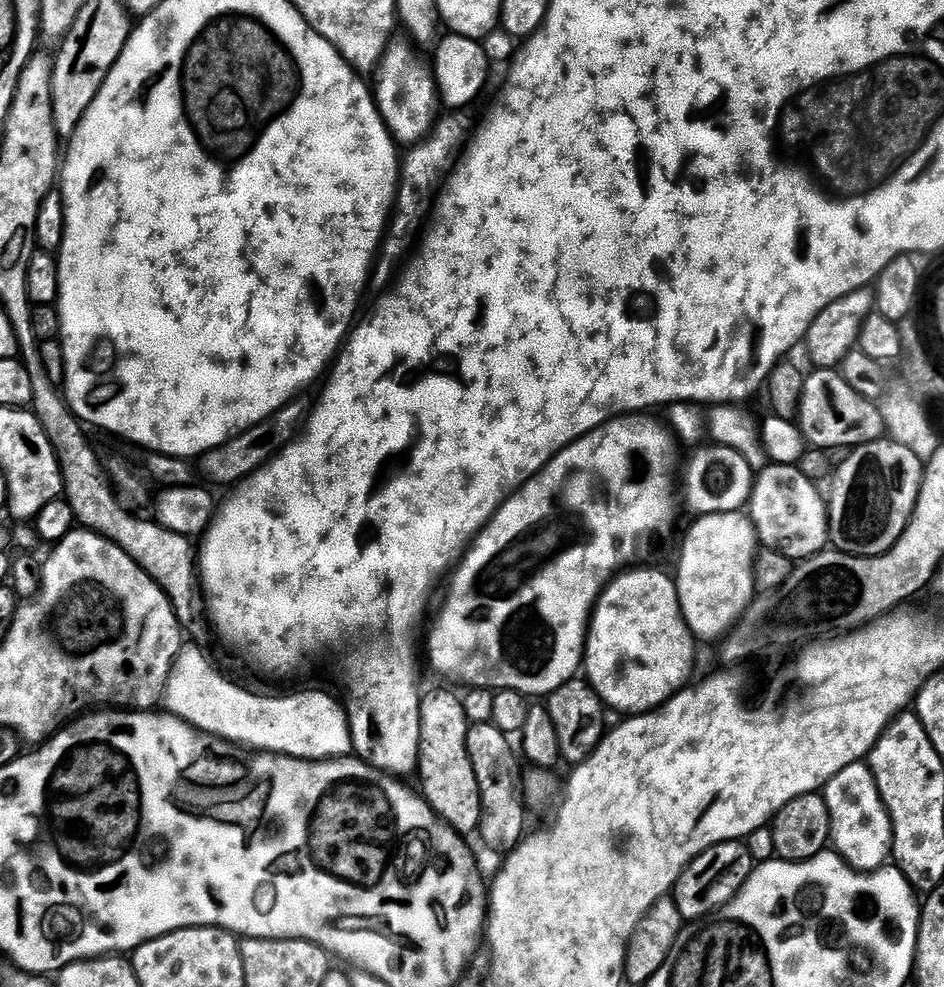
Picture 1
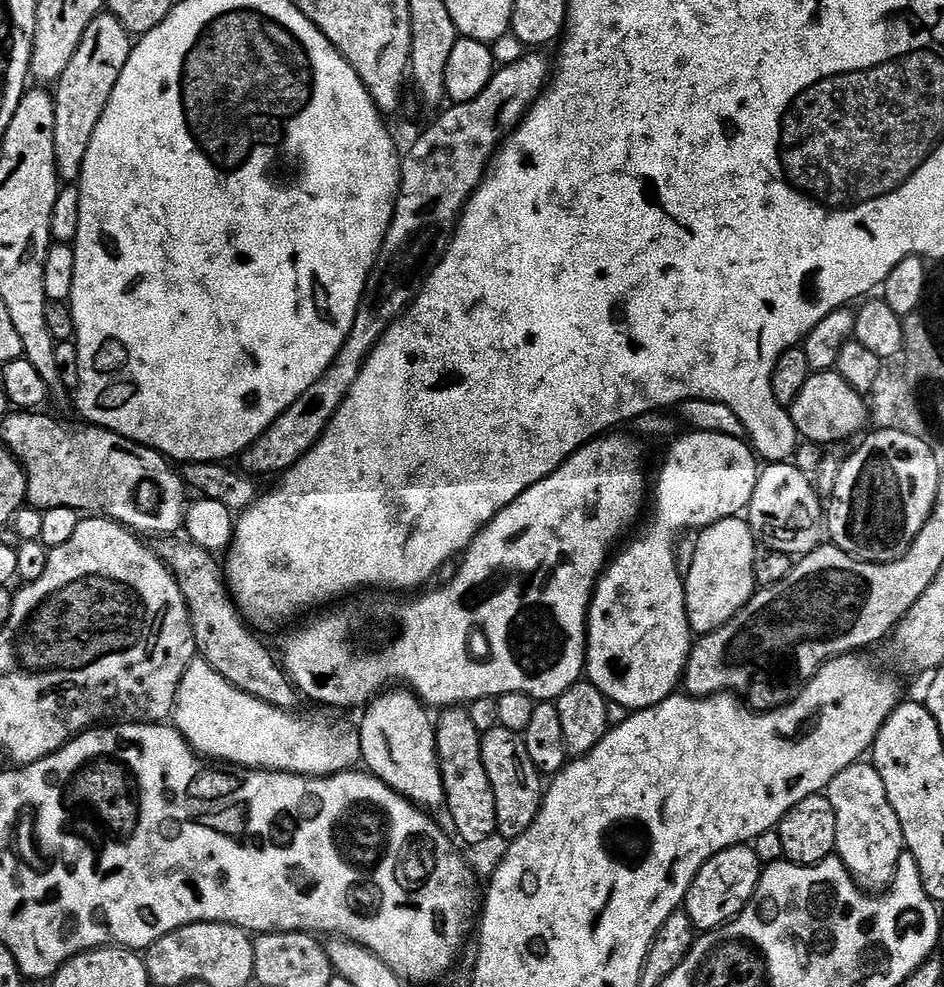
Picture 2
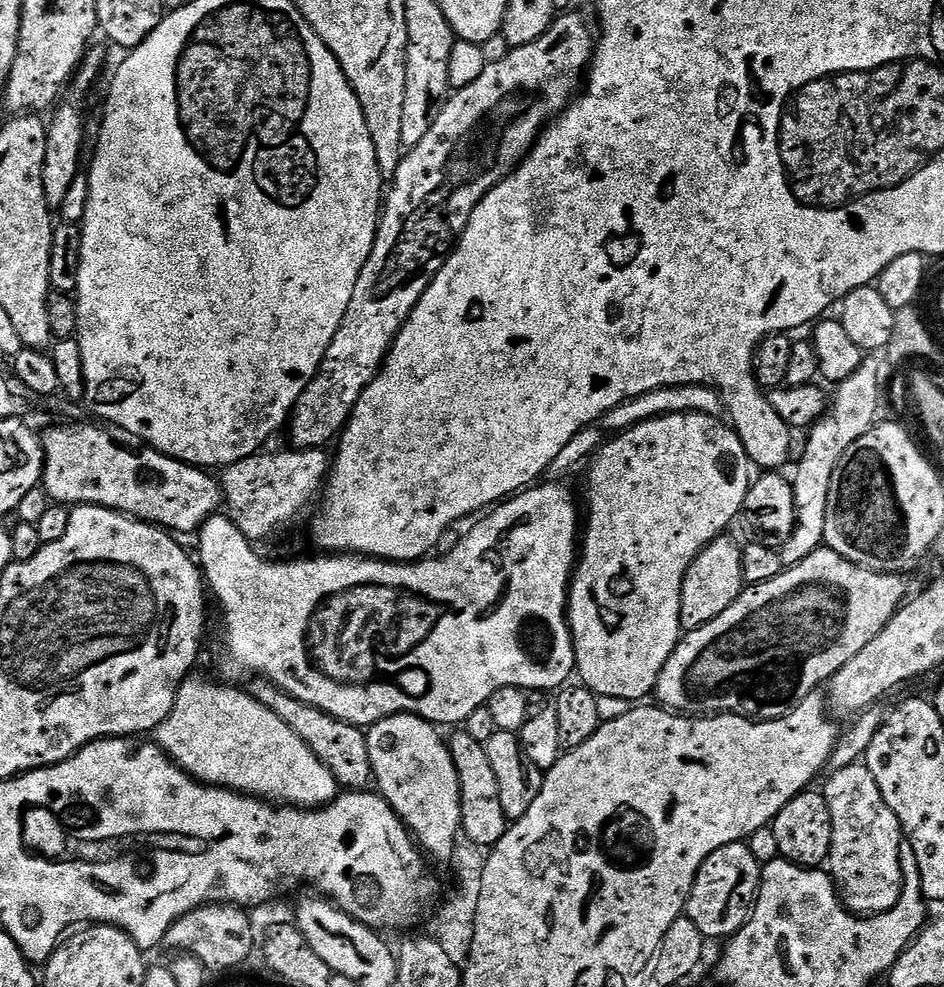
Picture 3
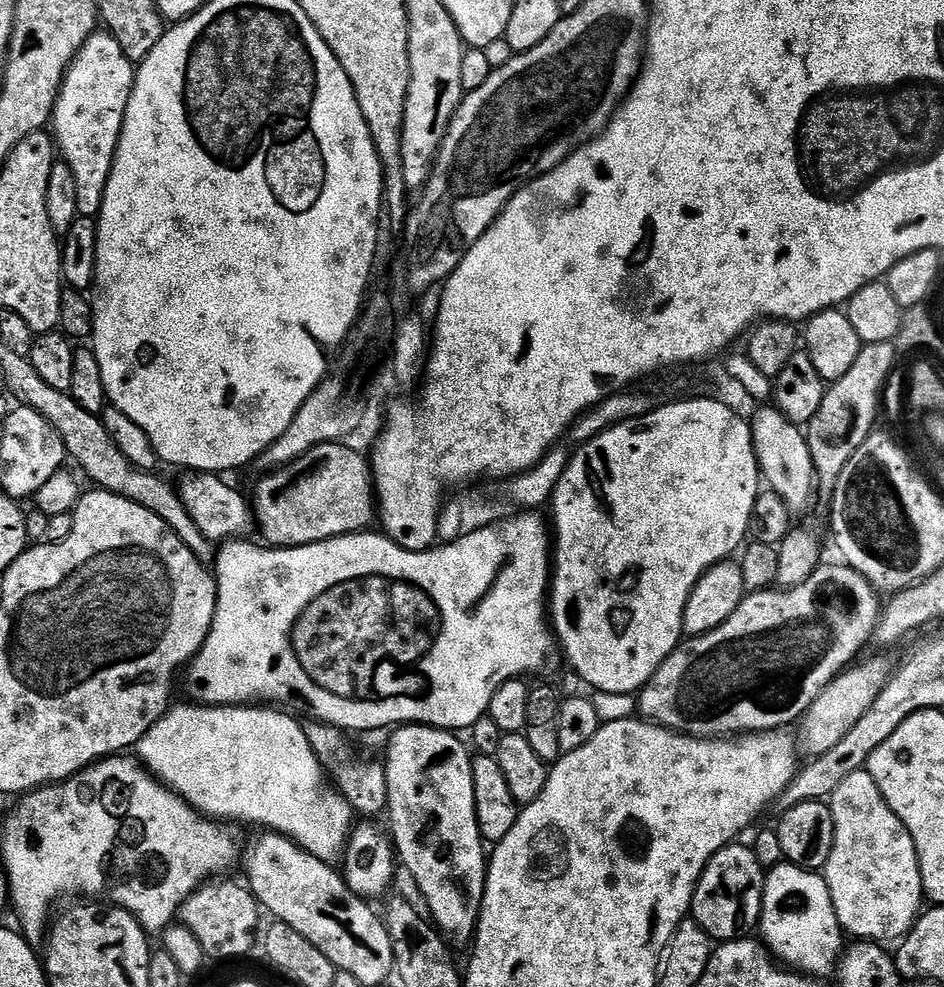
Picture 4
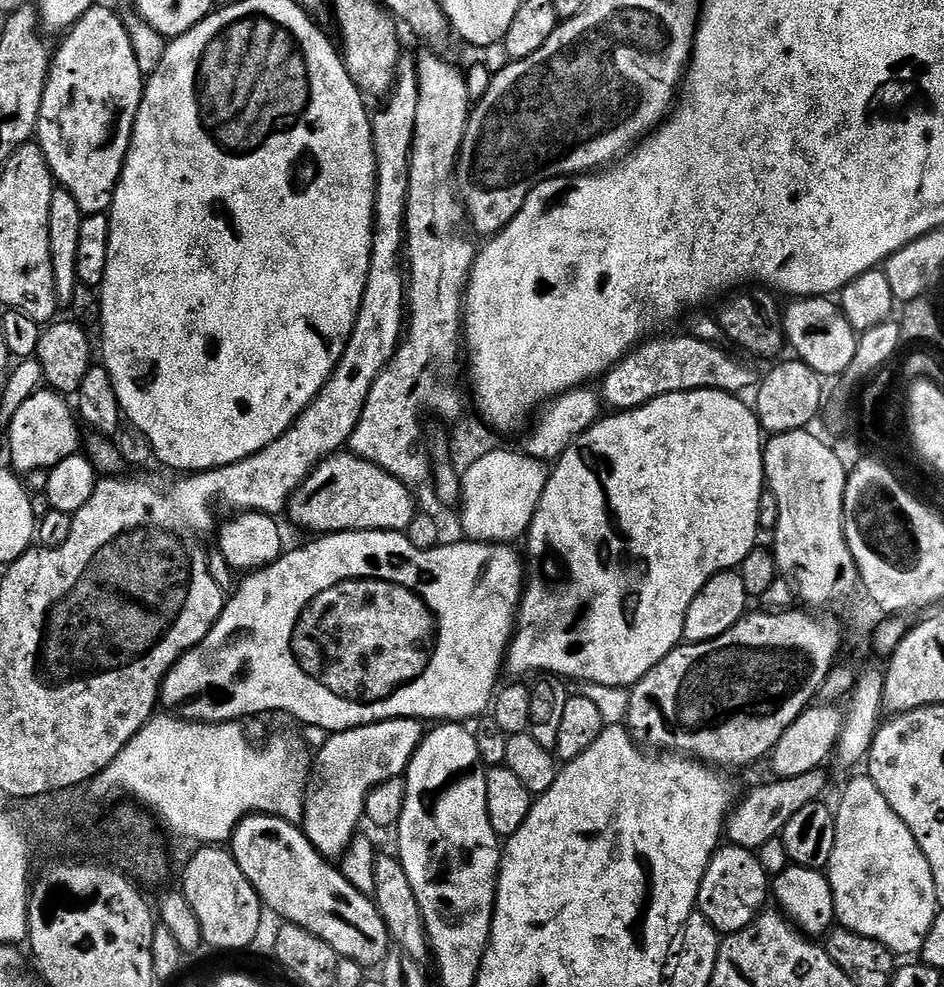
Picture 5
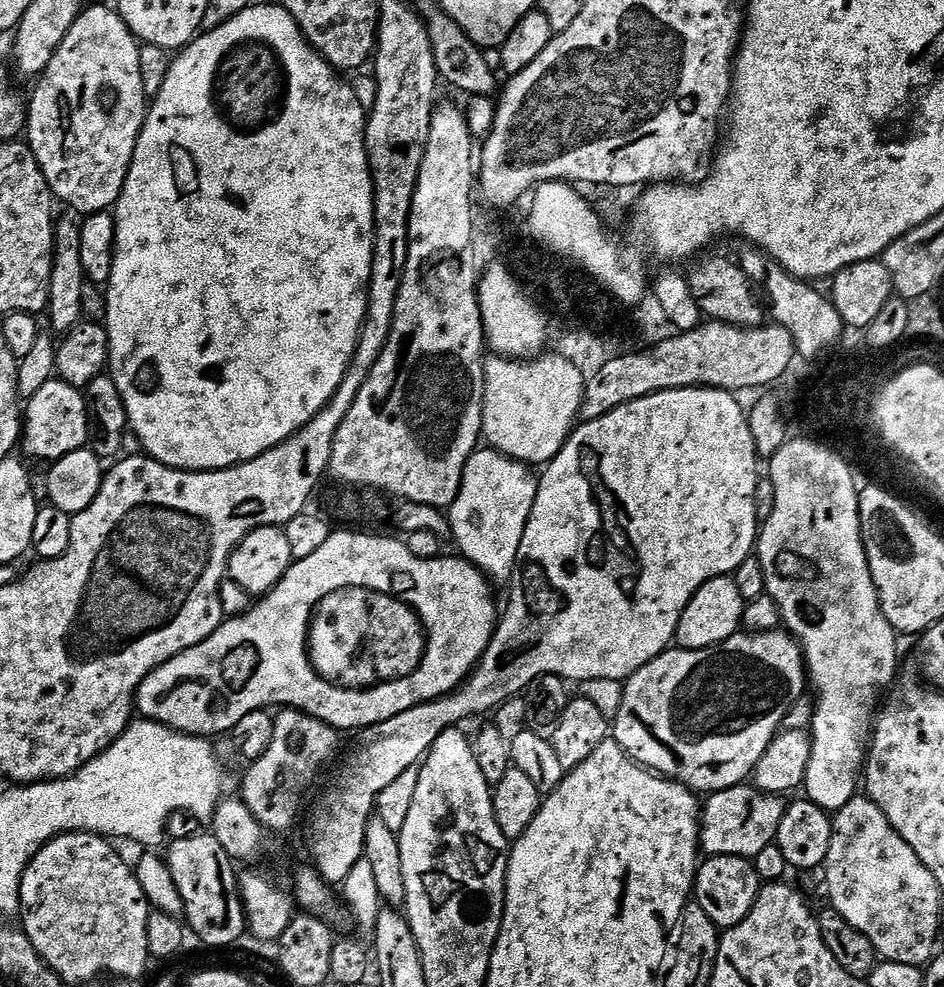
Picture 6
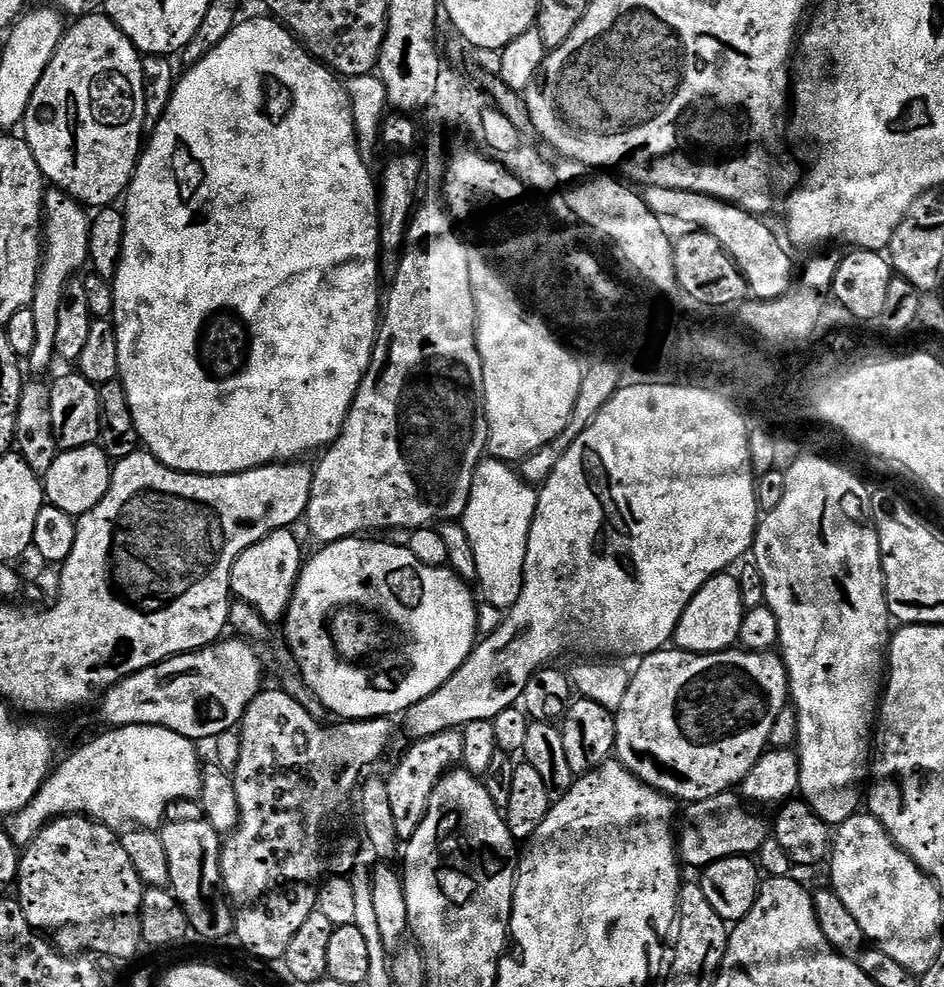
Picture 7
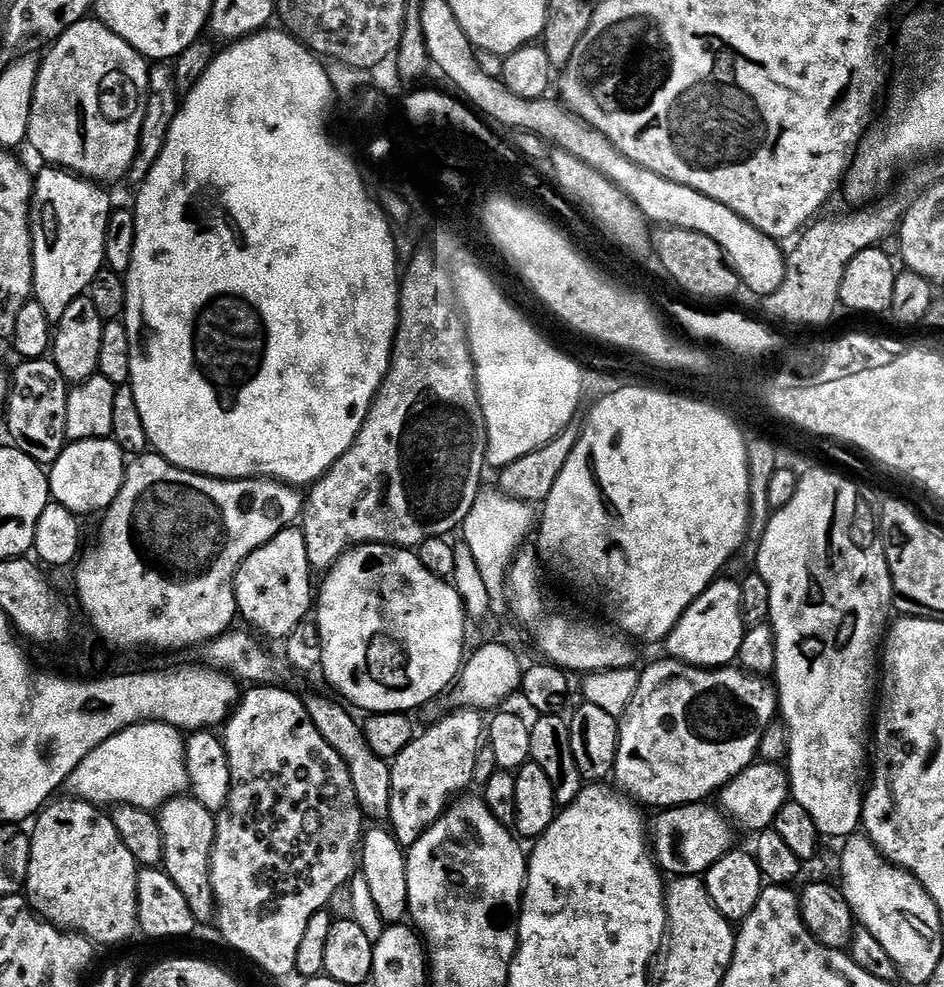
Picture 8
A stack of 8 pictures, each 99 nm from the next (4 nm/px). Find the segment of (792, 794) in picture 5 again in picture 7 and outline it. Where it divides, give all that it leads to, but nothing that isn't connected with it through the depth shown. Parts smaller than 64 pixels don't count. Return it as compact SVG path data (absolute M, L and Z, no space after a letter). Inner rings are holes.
M729 790L714 798L698 800L683 809L678 824L678 855L685 865L703 870L709 864L731 856L759 853L760 847L770 839L770 824L751 812L753 809L735 791Z

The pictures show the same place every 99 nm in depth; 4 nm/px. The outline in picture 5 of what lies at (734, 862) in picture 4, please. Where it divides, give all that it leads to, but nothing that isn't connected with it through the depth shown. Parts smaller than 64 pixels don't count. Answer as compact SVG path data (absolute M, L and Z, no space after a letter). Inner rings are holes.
M721 846L716 849L712 854L712 861L708 863L708 869L706 870L706 874L700 880L700 899L698 901L698 911L705 916L712 925L716 927L716 931L721 934L731 934L737 932L738 930L742 930L745 928L747 924L751 924L753 920L756 919L757 916L760 915L762 909L765 907L764 899L770 896L770 877L768 873L762 870L762 866L760 865L760 857L757 855L755 851L751 848L738 848L735 846Z

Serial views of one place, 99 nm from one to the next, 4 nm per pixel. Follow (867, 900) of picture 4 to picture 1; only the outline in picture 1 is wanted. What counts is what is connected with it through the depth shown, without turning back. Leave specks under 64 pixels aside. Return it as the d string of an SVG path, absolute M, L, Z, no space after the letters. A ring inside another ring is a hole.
M867 763L846 766L824 785L822 795L830 810L831 847L852 868L874 872L889 863L892 855L892 819L880 797L876 779Z

